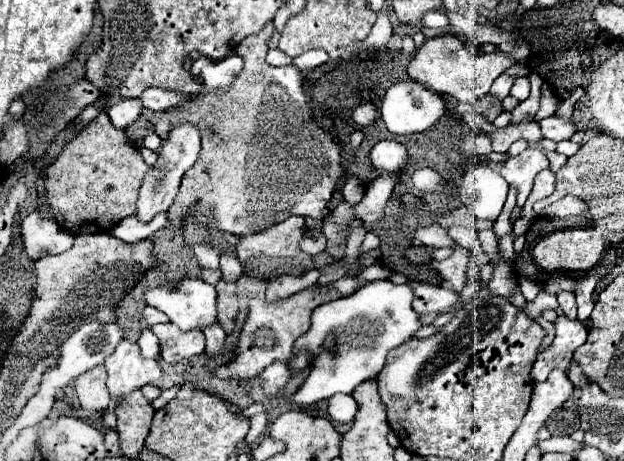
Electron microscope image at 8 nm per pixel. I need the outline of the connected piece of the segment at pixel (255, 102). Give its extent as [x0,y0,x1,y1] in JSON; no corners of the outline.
[141,25,343,236]

